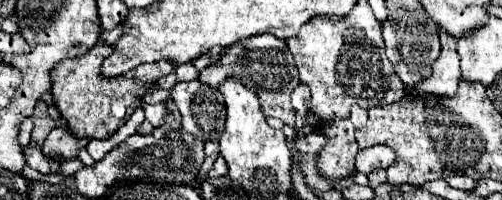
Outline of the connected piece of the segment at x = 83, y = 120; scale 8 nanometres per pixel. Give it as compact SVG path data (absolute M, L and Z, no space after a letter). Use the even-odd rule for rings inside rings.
M98 41L86 55L80 55L78 59L66 59L58 63L58 67L54 69L52 95L56 99L56 107L60 109L62 117L68 121L70 131L74 131L74 135L78 137L90 137L90 139L112 137L118 131L118 127L124 125L128 117L134 113L134 109L142 103L142 97L146 89L154 83L154 79L172 73L176 67L174 63L160 59L108 79L100 73L100 67L106 55L112 52L111 44Z

